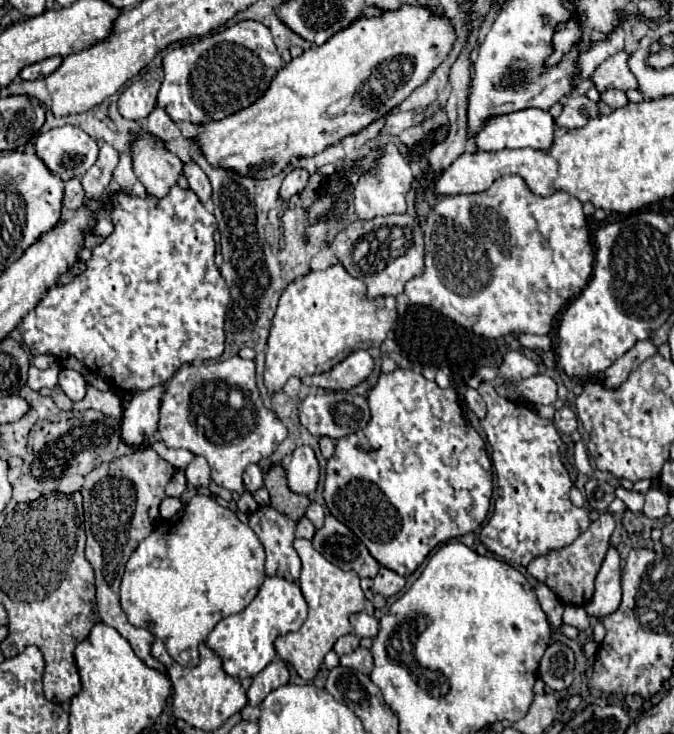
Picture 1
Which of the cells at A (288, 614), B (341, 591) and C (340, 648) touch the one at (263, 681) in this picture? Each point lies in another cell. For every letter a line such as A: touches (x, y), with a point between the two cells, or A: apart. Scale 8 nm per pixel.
A: touches (264, 667)
B: touches (284, 660)
C: apart

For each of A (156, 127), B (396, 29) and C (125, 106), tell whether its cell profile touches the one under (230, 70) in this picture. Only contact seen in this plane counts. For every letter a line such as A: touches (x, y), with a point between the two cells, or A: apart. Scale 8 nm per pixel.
A: touches (167, 114)
B: touches (248, 105)
C: touches (160, 85)

